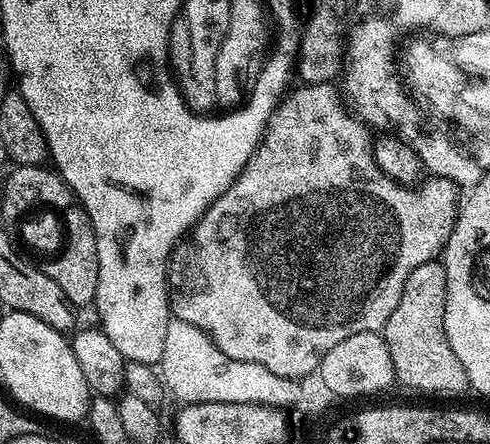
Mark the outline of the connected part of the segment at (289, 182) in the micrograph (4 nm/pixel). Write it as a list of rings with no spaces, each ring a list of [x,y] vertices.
[[[327,82],[297,86],[286,95],[288,98],[284,102],[278,103],[271,114],[270,121],[265,125],[267,132],[263,136],[263,143],[259,142],[254,147],[255,155],[234,178],[233,184],[229,184],[225,193],[213,200],[213,204],[199,217],[190,233],[172,250],[167,263],[167,300],[171,303],[171,313],[175,318],[204,330],[215,341],[217,348],[225,352],[225,356],[233,360],[261,364],[261,368],[269,368],[275,378],[292,380],[300,380],[306,374],[314,375],[325,352],[341,344],[341,340],[357,336],[357,332],[382,331],[389,316],[393,316],[393,308],[397,308],[397,300],[401,300],[401,292],[405,288],[405,280],[409,280],[409,272],[413,272],[413,268],[421,268],[421,264],[436,261],[442,255],[443,247],[447,245],[455,227],[455,218],[461,205],[460,187],[449,179],[431,176],[427,178],[428,182],[420,181],[414,186],[395,182],[385,172],[381,172],[375,159],[373,134],[370,134],[368,124],[349,109],[340,87],[338,90]]]

